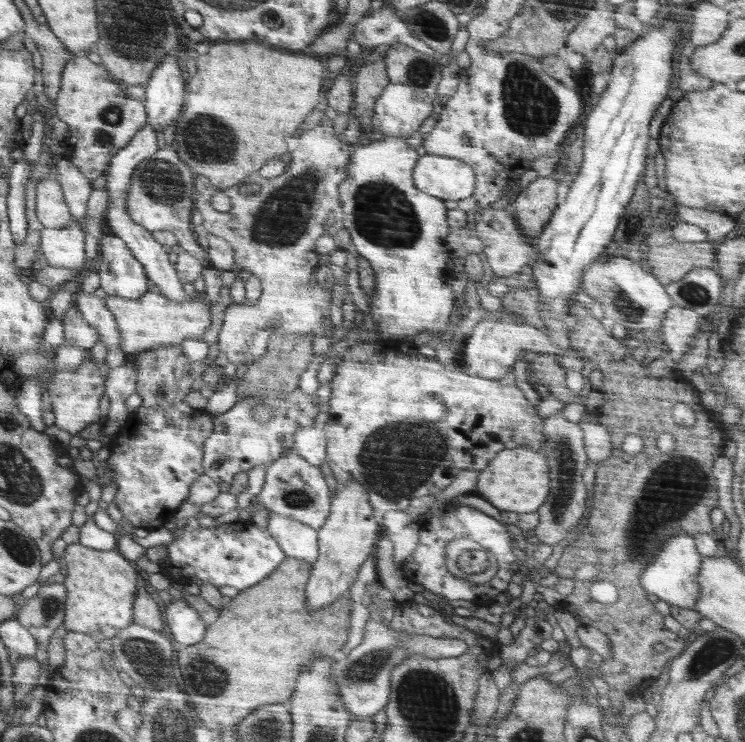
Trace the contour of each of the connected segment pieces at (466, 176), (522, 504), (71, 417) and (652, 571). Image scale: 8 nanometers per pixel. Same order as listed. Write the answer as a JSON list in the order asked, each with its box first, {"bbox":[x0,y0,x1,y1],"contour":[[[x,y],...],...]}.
[{"bbox":[413,154,476,200],"contour":[[[425,154],[419,157],[413,170],[418,190],[445,200],[462,200],[472,196],[476,188],[473,167],[458,158]]]},{"bbox":[474,447,552,514],"contour":[[[518,447],[502,450],[479,472],[474,493],[482,496],[500,511],[536,514],[545,504],[550,488],[552,488],[551,468],[545,455],[530,447]]]},{"bbox":[49,359,107,438],"contour":[[[88,359],[84,365],[76,370],[62,370],[54,378],[54,382],[49,386],[49,394],[53,405],[53,412],[57,416],[56,425],[79,438],[83,431],[87,431],[90,424],[102,423],[107,416],[107,412],[102,412],[100,400],[106,395],[107,379],[104,378],[102,370],[98,368],[94,360]]]},{"bbox":[641,530,702,609],"contour":[[[684,530],[672,532],[672,538],[665,540],[655,558],[642,573],[641,586],[647,593],[655,594],[671,606],[694,609],[698,602],[701,587],[697,584],[701,572],[702,558],[695,545],[695,538]]]}]

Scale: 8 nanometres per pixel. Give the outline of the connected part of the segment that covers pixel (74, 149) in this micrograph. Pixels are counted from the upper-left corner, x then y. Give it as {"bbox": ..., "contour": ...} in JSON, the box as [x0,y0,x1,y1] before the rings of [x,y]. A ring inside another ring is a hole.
{"bbox":[54,56,149,181],"contour":[[[75,56],[64,68],[62,90],[58,94],[54,108],[60,120],[68,124],[70,135],[61,149],[66,158],[79,166],[91,181],[96,180],[109,170],[116,154],[124,150],[149,124],[147,102],[129,98],[125,85],[105,63],[97,64],[87,56]],[[62,90],[64,90],[64,116],[60,114]]]}

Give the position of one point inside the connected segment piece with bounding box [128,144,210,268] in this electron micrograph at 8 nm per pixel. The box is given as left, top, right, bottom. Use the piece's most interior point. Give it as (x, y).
(164, 192)

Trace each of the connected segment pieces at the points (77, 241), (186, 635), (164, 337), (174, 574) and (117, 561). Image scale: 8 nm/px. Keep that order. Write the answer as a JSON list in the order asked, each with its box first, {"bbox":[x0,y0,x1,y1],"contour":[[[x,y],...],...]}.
[{"bbox":[41,219,90,270],"contour":[[[75,219],[62,229],[45,228],[41,250],[47,264],[76,270],[85,269],[88,238],[90,236],[84,224]]]},{"bbox":[166,599,210,647],"contour":[[[172,599],[169,607],[166,607],[166,613],[169,634],[173,635],[182,647],[197,645],[209,630],[210,623],[201,618],[199,610],[188,600]]]},{"bbox":[107,289,210,354],"contour":[[[158,289],[151,290],[142,299],[126,299],[118,296],[108,296],[107,306],[118,321],[118,327],[124,335],[122,349],[127,354],[141,353],[157,347],[182,345],[186,340],[198,338],[210,326],[210,308],[206,306],[204,292],[196,297],[186,298],[186,303],[174,303],[170,296],[162,294]]]},{"bbox":[160,517,285,591],"contour":[[[188,517],[187,525],[173,532],[175,541],[167,546],[169,557],[160,564],[174,586],[192,583],[192,578],[197,578],[216,588],[230,586],[242,591],[268,579],[285,560],[280,543],[267,529],[240,520],[203,528],[198,519]]]},{"bbox":[65,542,144,642],"contour":[[[79,542],[68,545],[65,561],[65,584],[69,589],[66,627],[89,634],[99,642],[117,637],[135,623],[139,584],[144,578],[129,558],[117,549],[96,550]]]}]

